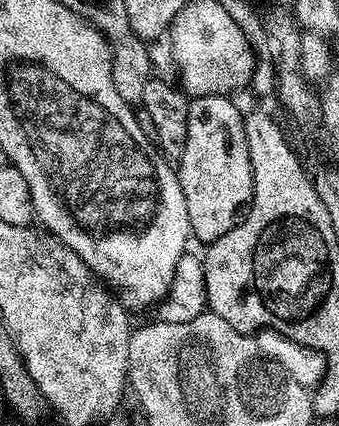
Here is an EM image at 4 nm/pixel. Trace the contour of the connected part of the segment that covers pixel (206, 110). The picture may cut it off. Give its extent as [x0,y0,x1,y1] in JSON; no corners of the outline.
[177,94,253,244]

